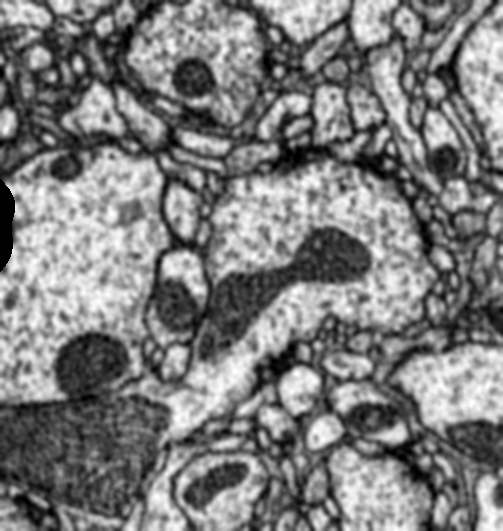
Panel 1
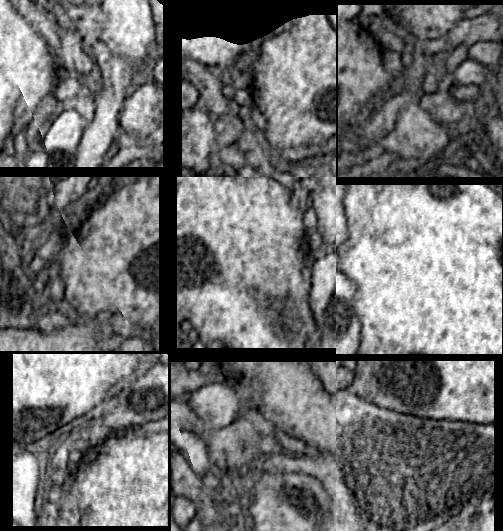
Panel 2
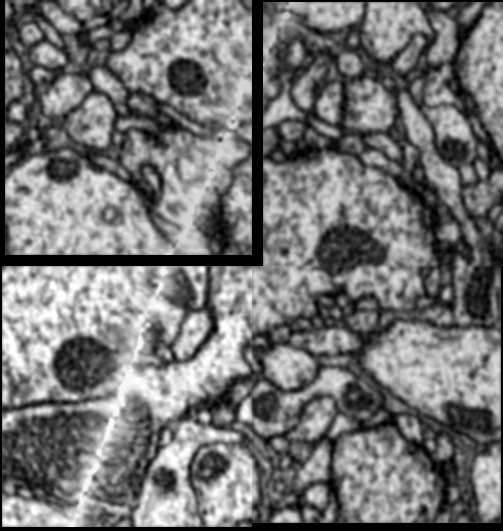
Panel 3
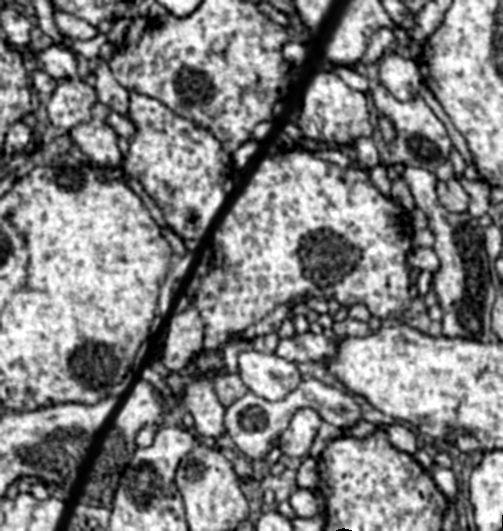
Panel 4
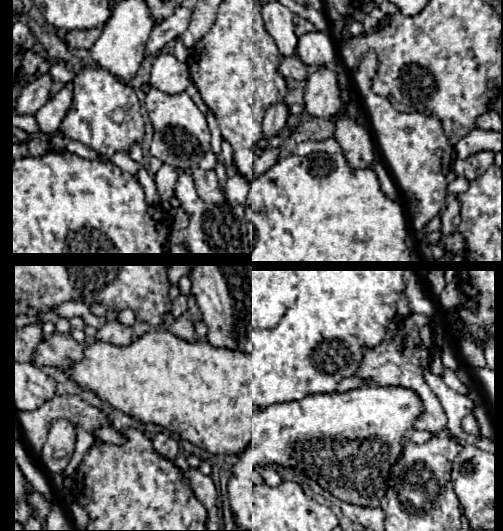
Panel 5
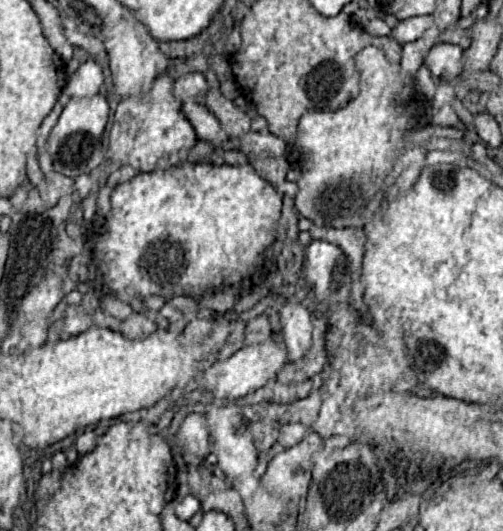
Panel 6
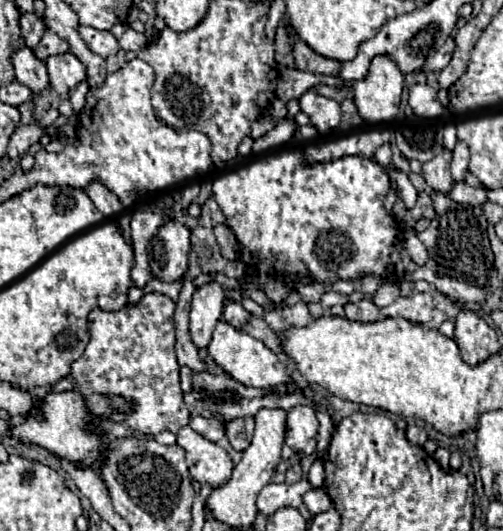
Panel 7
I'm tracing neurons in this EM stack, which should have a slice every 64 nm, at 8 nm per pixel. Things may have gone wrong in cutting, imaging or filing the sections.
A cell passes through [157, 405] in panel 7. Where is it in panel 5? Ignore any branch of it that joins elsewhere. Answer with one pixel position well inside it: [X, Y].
[402, 362]

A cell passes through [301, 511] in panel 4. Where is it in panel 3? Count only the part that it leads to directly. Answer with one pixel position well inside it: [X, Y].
[317, 496]

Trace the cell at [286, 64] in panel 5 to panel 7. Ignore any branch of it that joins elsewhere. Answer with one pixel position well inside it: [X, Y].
[16, 93]

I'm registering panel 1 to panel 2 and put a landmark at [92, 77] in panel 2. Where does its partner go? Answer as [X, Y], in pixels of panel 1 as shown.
[410, 76]

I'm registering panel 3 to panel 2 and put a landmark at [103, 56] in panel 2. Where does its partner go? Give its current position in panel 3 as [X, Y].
[413, 48]

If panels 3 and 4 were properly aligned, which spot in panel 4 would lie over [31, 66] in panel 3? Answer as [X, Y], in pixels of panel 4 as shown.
[36, 72]

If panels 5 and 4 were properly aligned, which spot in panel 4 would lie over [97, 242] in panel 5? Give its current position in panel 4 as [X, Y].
[335, 245]

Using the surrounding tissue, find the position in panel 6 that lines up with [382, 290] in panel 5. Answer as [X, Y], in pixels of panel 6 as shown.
[377, 292]

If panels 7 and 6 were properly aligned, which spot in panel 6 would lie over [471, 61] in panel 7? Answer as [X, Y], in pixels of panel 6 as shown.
[41, 35]

